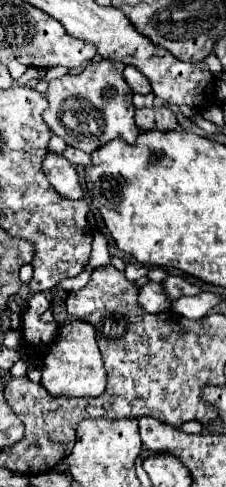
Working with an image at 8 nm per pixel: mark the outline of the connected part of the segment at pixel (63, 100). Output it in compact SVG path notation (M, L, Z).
M99 60L89 64L77 76L65 74L51 80L45 92L49 108L43 112L43 120L53 130L53 134L61 136L69 146L79 148L87 154L93 154L115 138L121 138L127 144L135 144L139 128L133 120L133 90L123 80L123 68L125 66L121 62Z

